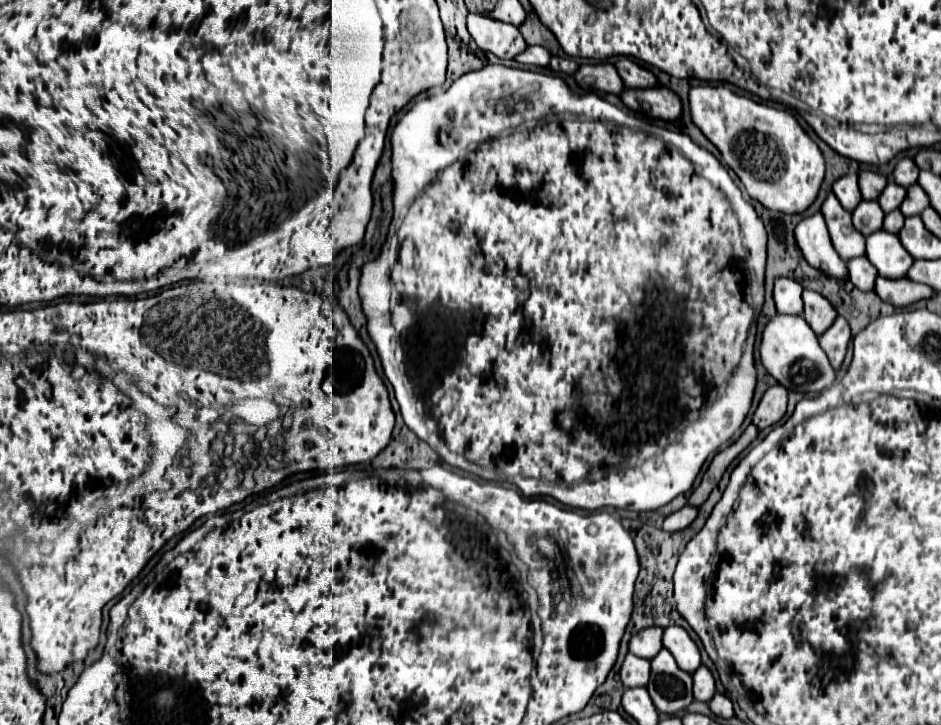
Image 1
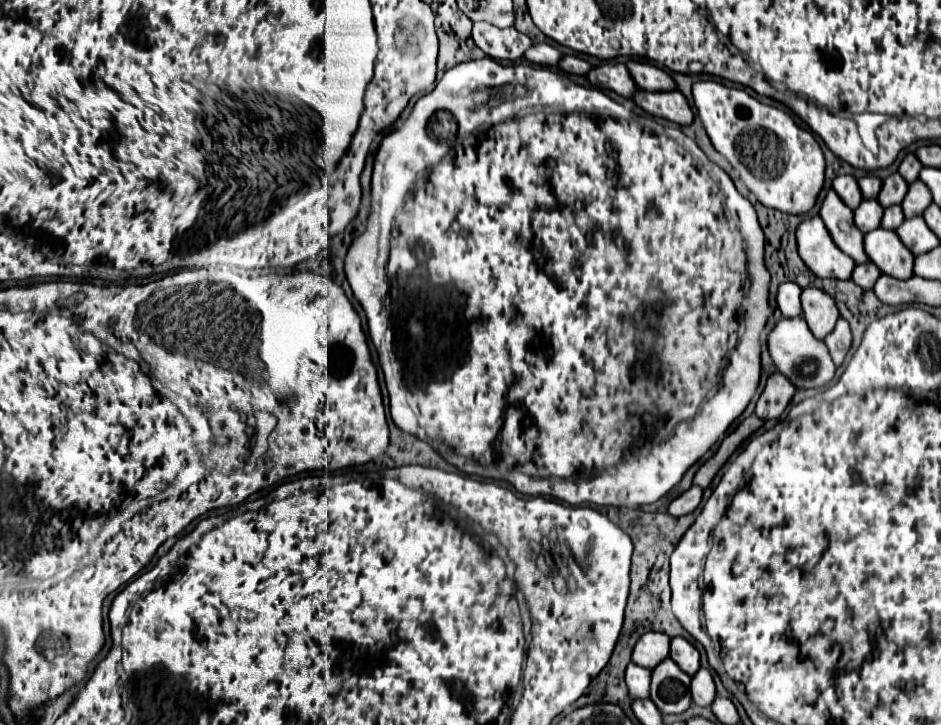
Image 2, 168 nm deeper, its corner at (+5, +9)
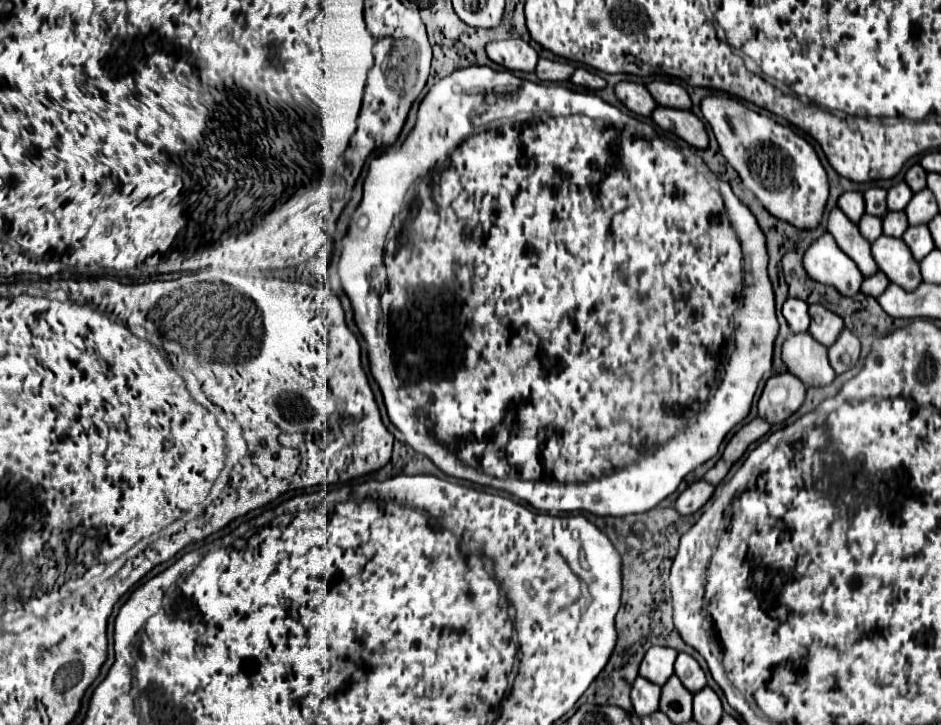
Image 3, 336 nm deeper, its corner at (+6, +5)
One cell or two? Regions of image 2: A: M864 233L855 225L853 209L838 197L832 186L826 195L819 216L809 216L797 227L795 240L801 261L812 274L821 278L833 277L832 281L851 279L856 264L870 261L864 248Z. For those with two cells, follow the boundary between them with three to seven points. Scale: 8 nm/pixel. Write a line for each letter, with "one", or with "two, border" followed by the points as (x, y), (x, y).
A: two, border (819, 215), (833, 242), (856, 263)

